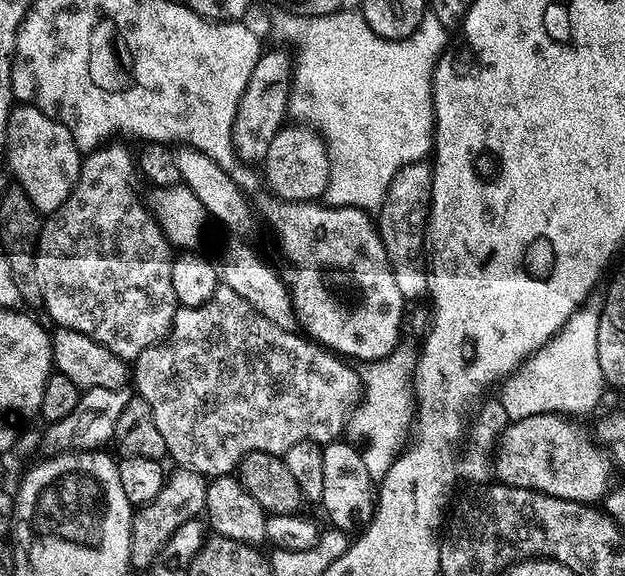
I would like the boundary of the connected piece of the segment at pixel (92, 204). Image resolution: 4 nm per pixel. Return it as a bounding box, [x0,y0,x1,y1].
[31,142,179,362]

